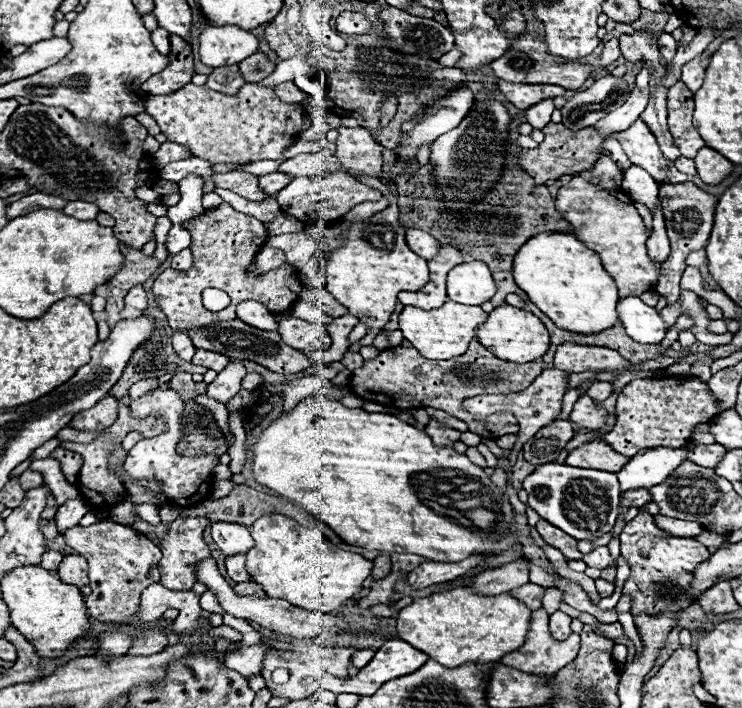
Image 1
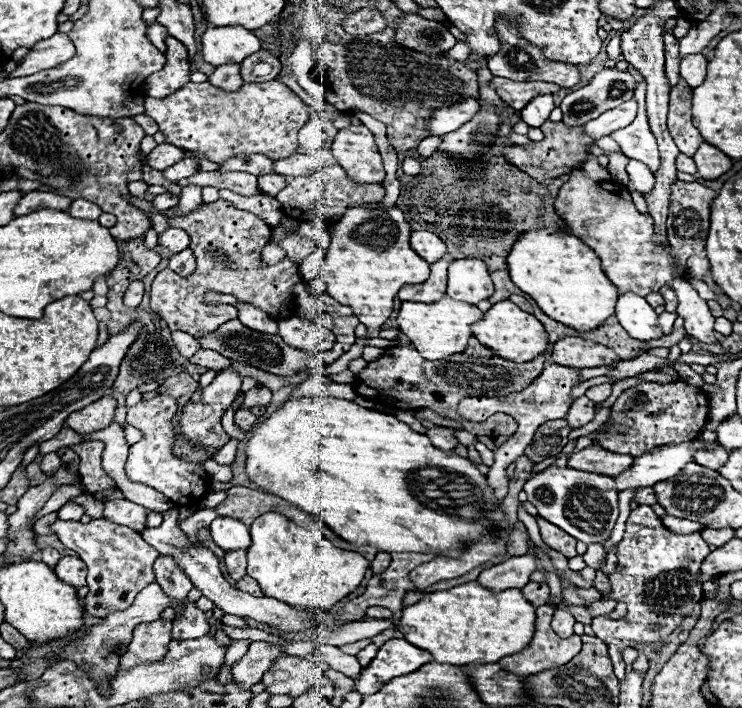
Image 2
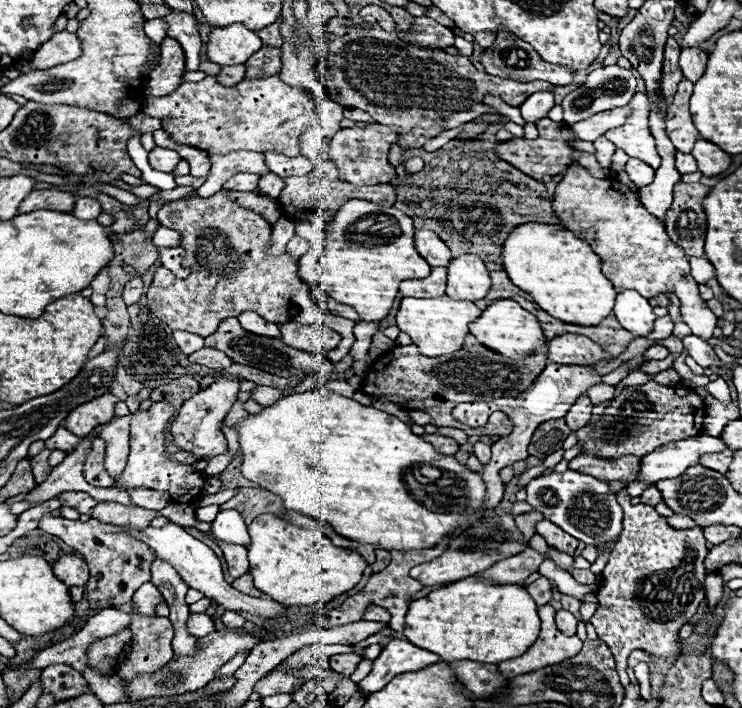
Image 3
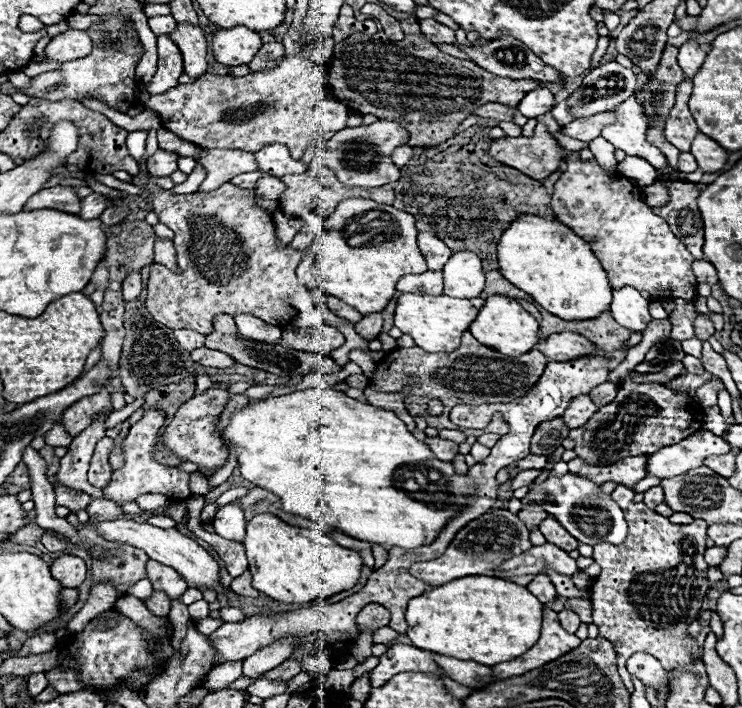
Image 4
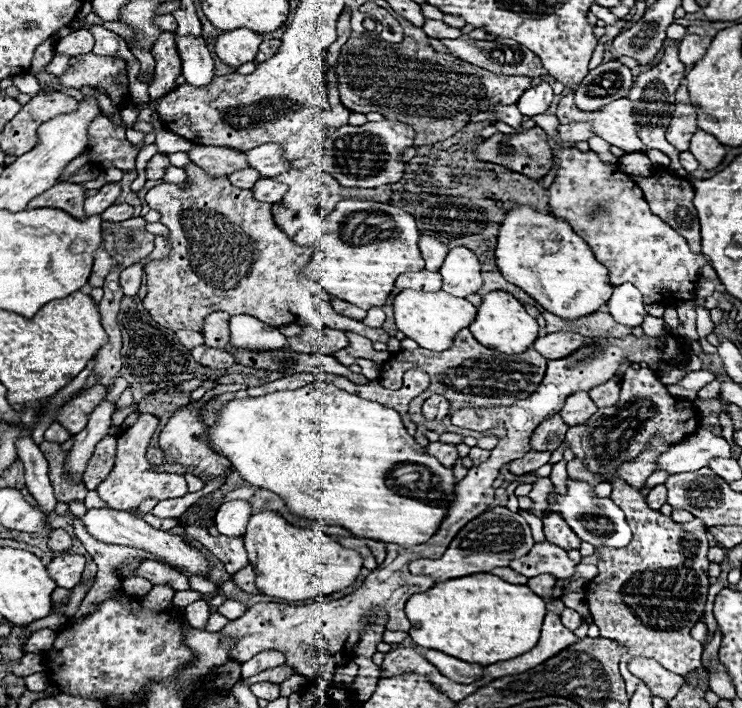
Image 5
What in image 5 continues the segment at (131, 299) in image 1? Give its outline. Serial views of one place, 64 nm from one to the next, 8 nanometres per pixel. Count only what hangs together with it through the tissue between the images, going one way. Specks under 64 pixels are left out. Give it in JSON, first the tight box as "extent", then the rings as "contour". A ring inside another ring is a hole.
{"extent":[120,264,144,296],"contour":[[[134,264],[130,268],[126,268],[120,276],[120,284],[124,290],[124,296],[136,296],[138,288],[140,288],[140,278],[142,278],[142,268],[144,264]]]}

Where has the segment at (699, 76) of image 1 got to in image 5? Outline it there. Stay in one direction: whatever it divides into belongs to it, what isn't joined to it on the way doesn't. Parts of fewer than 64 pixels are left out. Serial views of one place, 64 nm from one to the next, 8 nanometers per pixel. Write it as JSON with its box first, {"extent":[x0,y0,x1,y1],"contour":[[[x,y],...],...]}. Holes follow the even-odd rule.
{"extent":[678,34,706,70],"contour":[[[688,34],[682,40],[682,44],[678,48],[678,54],[680,54],[680,62],[690,70],[698,60],[704,58],[706,48],[702,48],[702,42],[700,42],[700,38],[696,34]]]}

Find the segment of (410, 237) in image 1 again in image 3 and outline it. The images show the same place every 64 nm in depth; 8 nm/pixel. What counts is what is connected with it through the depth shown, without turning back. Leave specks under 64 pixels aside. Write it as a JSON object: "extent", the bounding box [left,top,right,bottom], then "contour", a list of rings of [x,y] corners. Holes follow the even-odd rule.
{"extent":[414,230,452,266],"contour":[[[416,230],[414,244],[418,254],[424,256],[430,266],[446,266],[448,260],[452,260],[448,246],[430,230]]]}

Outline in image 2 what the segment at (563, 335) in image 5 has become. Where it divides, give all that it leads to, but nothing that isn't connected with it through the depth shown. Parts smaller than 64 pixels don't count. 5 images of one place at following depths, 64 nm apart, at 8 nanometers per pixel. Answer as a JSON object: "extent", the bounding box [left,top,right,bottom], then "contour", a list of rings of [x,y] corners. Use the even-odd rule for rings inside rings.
{"extent":[552,338,618,370],"contour":[[[564,338],[554,344],[552,362],[564,364],[576,370],[582,368],[596,368],[596,366],[612,366],[618,362],[618,354],[612,352],[612,348],[606,348],[602,344],[594,344],[582,338]]]}

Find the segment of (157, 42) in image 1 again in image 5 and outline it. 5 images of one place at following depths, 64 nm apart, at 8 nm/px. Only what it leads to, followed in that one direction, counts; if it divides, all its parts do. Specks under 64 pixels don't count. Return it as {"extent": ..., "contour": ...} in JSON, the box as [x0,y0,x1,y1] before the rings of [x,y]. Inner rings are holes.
{"extent":[154,14,178,32],"contour":[[[172,14],[156,16],[154,24],[156,24],[156,28],[160,28],[160,30],[164,30],[164,32],[176,32],[176,28],[178,28],[178,24],[176,24],[176,20],[174,20]]]}

